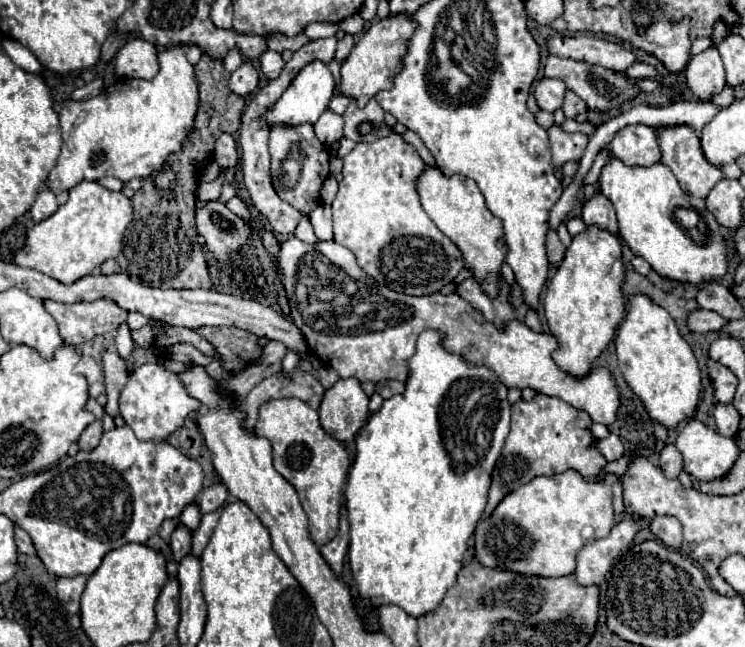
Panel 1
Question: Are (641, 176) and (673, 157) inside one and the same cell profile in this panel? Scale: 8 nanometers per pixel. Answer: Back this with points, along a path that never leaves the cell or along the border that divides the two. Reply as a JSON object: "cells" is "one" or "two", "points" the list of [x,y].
{"cells":"two","points":[[661,162],[672,169],[680,187],[688,195],[705,200]]}

